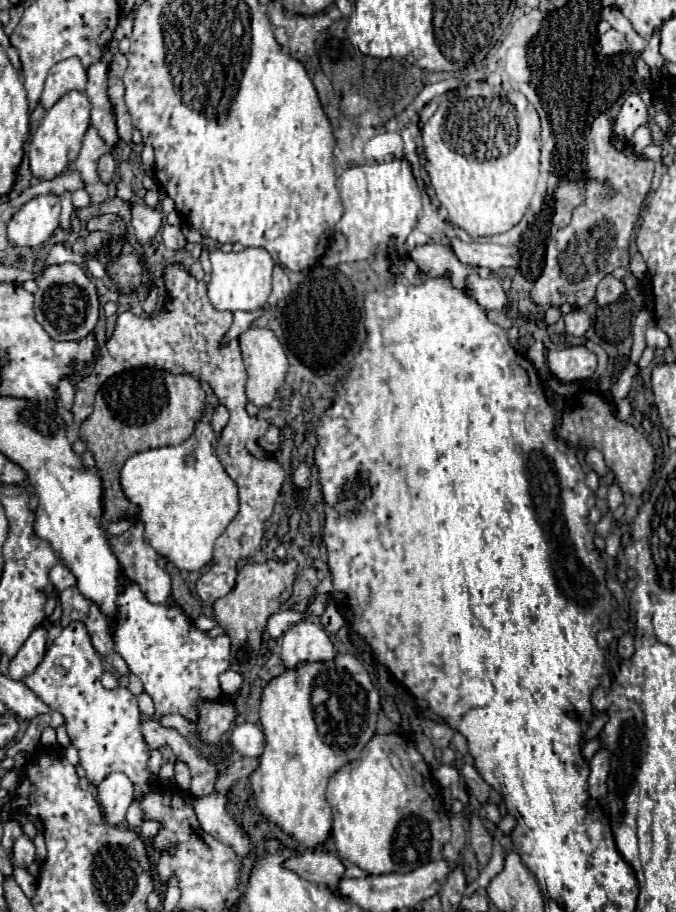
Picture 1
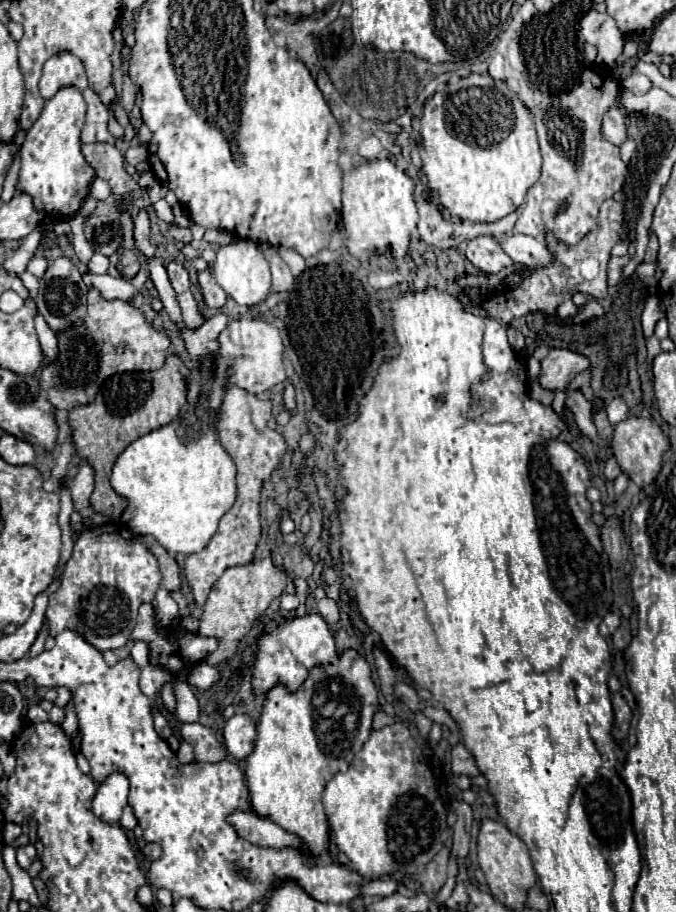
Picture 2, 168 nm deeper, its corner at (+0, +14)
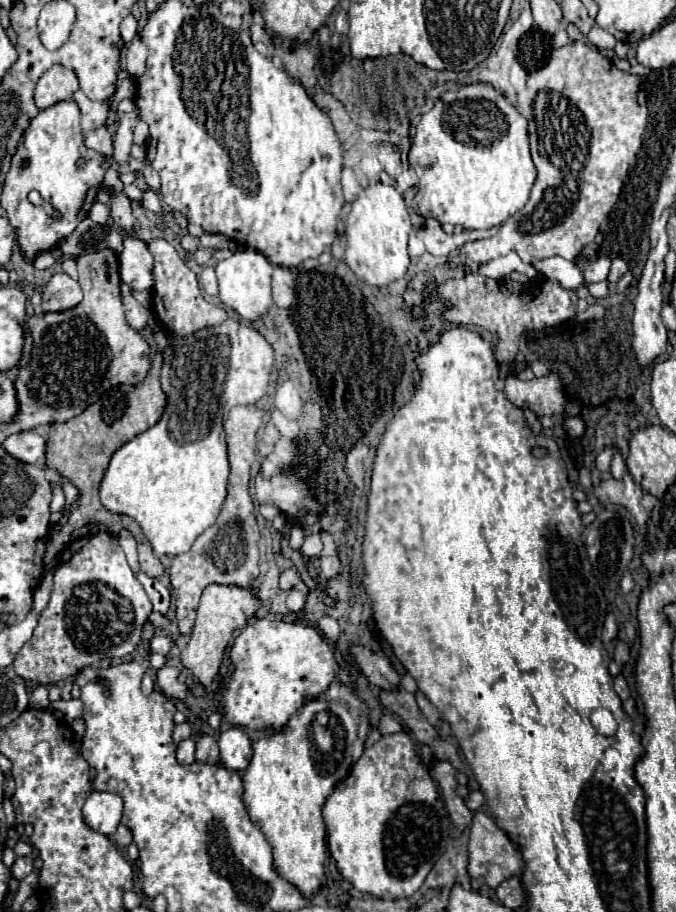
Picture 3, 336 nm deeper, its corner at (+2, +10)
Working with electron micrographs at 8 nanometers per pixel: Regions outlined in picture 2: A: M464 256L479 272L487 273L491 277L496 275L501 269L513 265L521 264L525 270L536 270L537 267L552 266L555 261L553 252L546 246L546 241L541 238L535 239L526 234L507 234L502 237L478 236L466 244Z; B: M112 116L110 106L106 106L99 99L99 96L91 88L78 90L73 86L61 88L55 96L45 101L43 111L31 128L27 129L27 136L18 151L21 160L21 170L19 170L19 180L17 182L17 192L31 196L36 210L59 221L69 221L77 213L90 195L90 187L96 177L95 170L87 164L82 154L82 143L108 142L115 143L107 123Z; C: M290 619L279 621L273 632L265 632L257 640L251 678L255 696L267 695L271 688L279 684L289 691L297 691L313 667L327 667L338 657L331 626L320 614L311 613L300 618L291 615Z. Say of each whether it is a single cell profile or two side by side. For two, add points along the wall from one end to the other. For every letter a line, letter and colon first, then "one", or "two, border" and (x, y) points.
A: two, border (499, 238), (501, 248), (512, 259), (513, 263)
B: two, border (82, 91), (81, 95), (86, 107), (84, 121), (79, 134), (81, 143)
C: one

